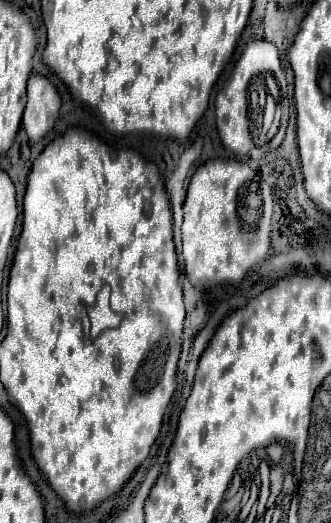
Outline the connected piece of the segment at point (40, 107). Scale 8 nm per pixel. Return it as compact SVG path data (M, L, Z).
M31 74L27 82L27 106L23 112L23 128L27 136L37 142L55 124L61 108L61 98L57 88L49 78L41 74Z

